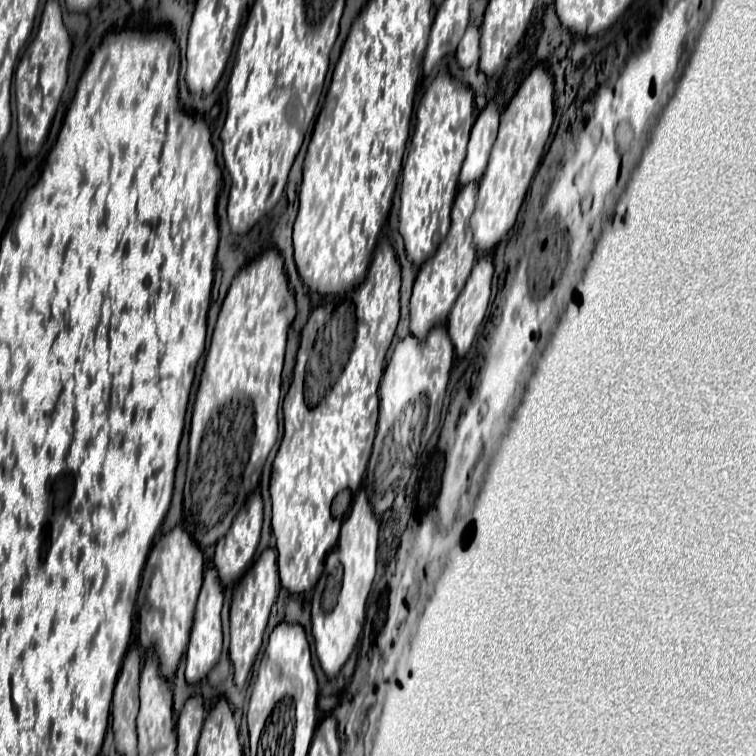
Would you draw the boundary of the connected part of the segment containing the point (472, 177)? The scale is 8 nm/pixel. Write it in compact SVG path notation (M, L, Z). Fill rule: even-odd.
M489 101L485 109L479 113L473 129L471 129L471 139L467 145L467 157L463 161L461 169L461 185L469 181L479 181L481 175L485 173L487 161L491 147L497 137L497 127L499 127L499 117L501 117L501 107L495 101Z

